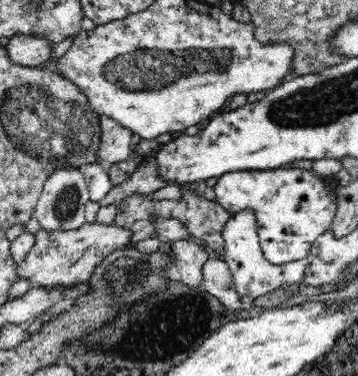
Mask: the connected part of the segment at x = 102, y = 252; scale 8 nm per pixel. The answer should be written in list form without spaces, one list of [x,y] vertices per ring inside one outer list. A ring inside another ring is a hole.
[[[85,223],[73,230],[49,233],[41,229],[36,234],[35,244],[23,262],[16,265],[18,280],[27,280],[31,287],[48,289],[51,287],[73,288],[90,280],[95,266],[111,254],[115,248],[127,244],[131,231],[115,225]]]

